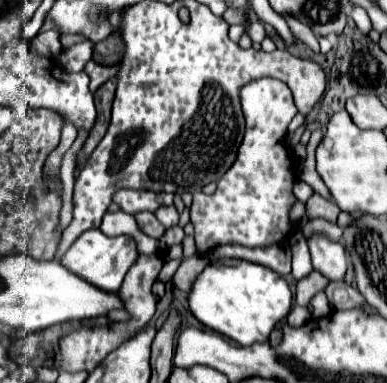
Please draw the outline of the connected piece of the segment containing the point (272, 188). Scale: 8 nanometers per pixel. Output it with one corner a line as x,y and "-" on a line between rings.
275,78
251,80
239,92
245,116
245,138
235,164
217,182
215,194
193,194
191,222
195,226
195,244
199,254
217,246
241,244
247,248
265,248
283,244
293,234
291,210
297,202
293,194
295,158
287,144
287,126
297,114
291,88

